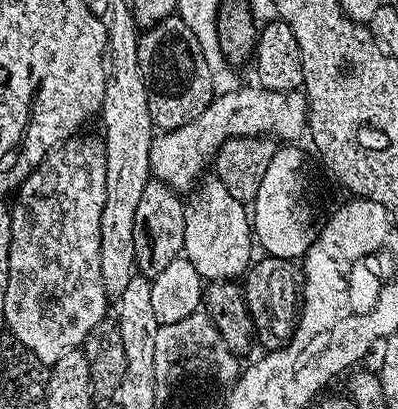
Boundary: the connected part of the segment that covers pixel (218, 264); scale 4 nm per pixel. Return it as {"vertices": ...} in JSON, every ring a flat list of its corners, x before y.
{"vertices":[[207,174,194,185,184,201,184,257,206,281,235,280,252,265,255,237,246,205,224,189,215,174]]}

